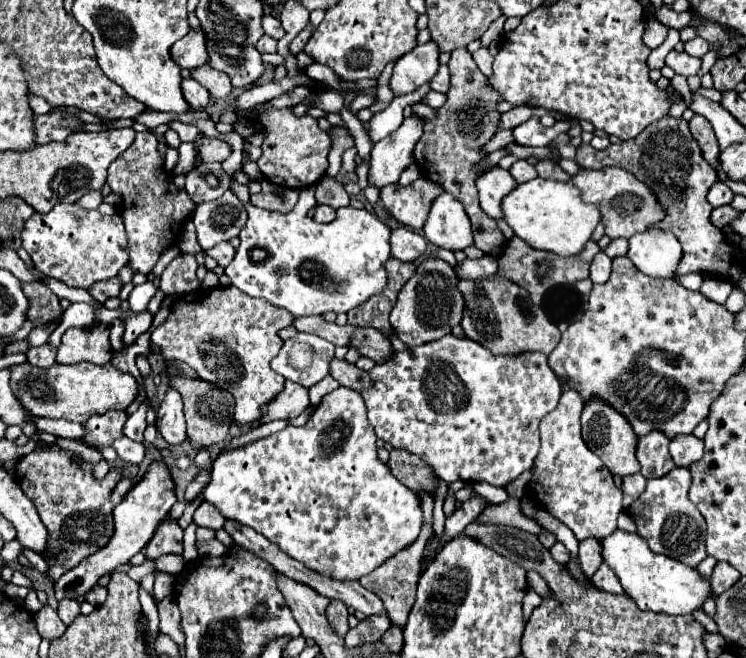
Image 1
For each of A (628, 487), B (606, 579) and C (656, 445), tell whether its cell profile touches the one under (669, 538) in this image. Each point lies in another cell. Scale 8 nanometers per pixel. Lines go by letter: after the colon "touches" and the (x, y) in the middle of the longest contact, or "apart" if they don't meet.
A: touches (639, 496)
B: apart
C: touches (662, 475)

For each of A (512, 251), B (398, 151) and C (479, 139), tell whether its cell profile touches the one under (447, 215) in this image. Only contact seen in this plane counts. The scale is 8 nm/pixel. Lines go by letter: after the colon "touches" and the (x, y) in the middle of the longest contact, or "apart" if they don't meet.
A: apart
B: apart
C: touches (465, 211)

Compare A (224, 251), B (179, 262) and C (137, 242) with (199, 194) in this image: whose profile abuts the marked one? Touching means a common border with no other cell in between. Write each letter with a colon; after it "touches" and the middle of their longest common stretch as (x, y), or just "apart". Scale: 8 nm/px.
A: apart
B: apart
C: touches (188, 197)

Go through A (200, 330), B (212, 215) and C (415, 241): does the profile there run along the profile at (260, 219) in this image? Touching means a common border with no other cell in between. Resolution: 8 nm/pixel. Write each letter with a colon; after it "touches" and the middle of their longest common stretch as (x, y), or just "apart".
A: touches (263, 298)
B: touches (246, 219)
C: touches (389, 244)

